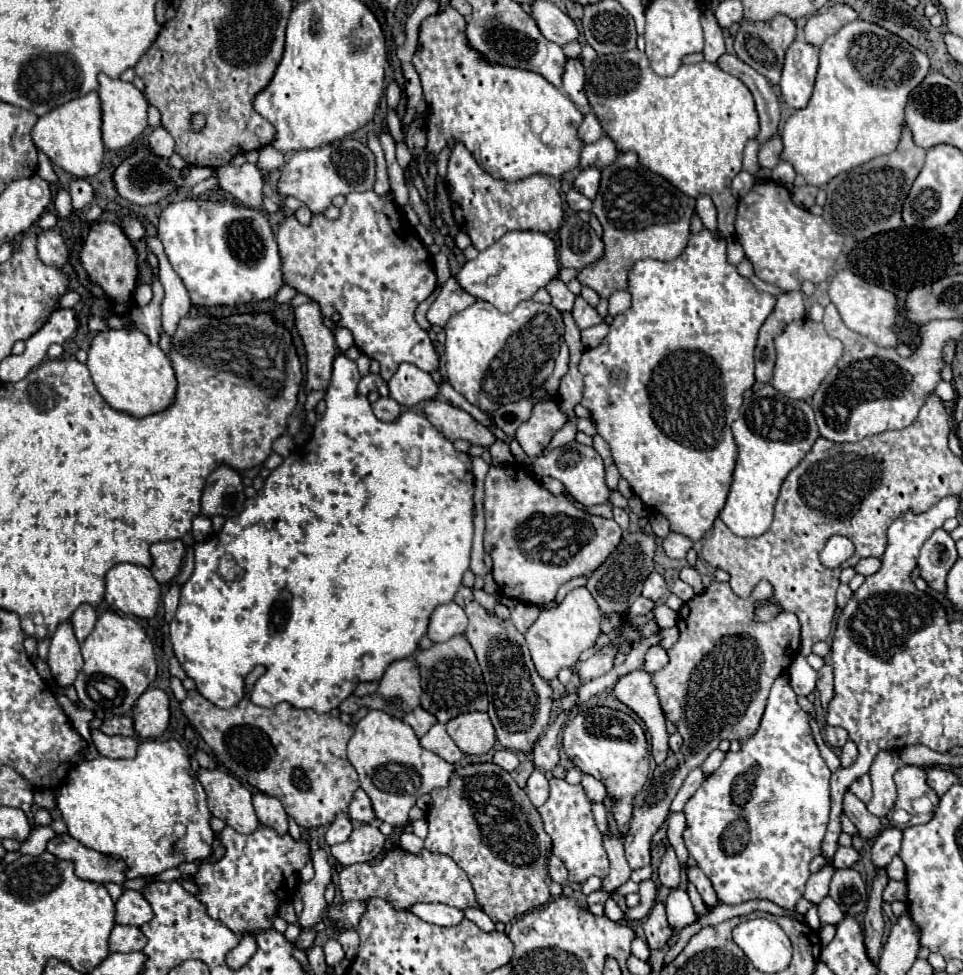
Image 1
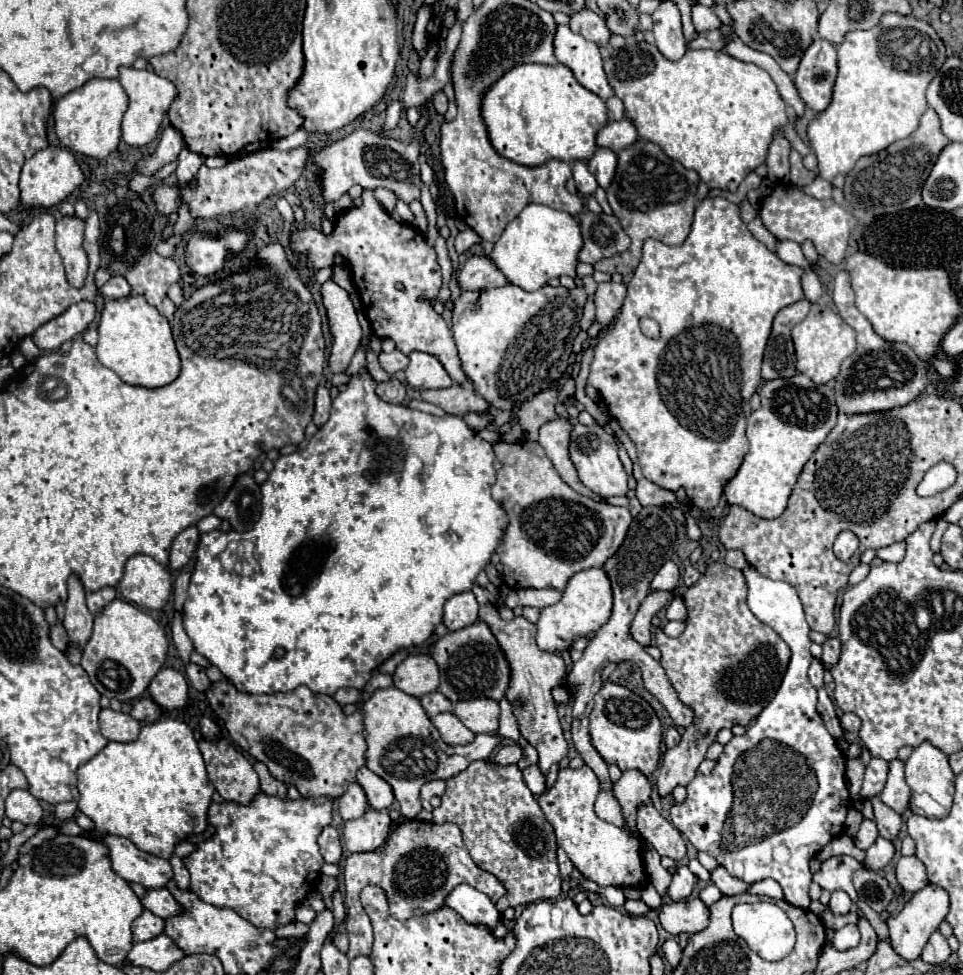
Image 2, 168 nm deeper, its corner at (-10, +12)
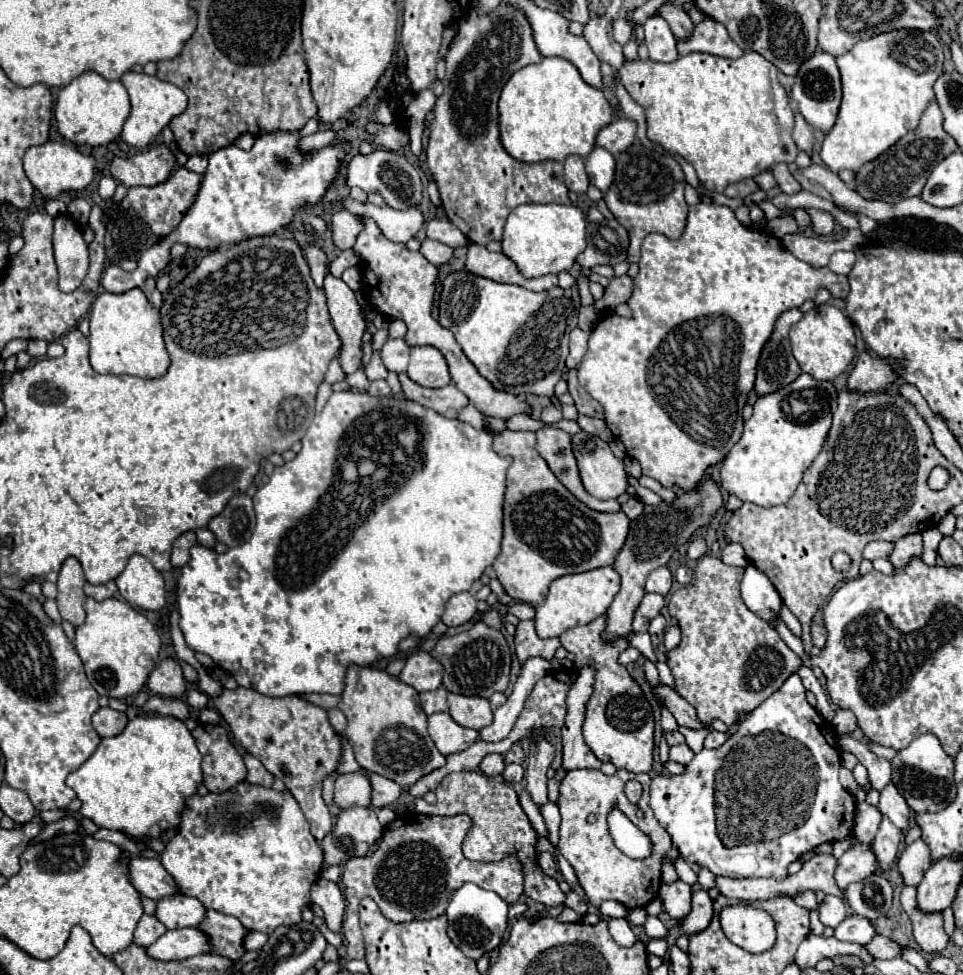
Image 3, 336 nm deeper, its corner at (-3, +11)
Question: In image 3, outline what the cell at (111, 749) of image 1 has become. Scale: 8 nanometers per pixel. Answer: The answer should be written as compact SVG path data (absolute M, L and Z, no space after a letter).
M103 707L93 715L93 729L101 737L115 737L127 727L127 715L121 711L113 711L111 707Z

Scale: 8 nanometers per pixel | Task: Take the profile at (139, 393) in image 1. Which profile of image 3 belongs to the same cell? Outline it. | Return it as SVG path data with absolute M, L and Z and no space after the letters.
M131 289L127 293L101 293L89 315L91 335L89 335L89 359L97 373L109 375L133 375L141 379L163 377L171 365L169 353L163 343L163 329L159 319L159 309L155 309L141 289Z

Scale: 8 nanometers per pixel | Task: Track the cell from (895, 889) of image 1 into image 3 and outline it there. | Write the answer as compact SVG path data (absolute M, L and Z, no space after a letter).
M917 839L915 843L911 843L909 847L905 847L897 859L897 867L899 867L899 873L903 877L903 883L905 885L911 885L911 887L917 887L923 879L923 873L925 873L925 867L929 869L931 867L931 859L929 859L929 847Z

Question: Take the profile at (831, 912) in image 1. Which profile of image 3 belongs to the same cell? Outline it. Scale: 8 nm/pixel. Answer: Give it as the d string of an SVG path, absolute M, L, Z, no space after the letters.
M827 895L825 901L819 905L821 923L827 927L837 927L847 917L847 905L843 899L835 895Z

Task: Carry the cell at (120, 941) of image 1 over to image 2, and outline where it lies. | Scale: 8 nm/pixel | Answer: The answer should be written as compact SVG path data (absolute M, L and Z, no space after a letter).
M144 910L144 914L134 920L132 932L134 932L134 942L152 940L164 932L164 920L154 916L150 910Z

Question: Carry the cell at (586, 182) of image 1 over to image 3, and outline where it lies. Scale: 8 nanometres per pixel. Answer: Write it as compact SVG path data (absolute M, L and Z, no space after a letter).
M595 147L583 161L585 161L589 181L599 191L605 193L609 189L611 181L613 181L613 175L615 175L615 159L613 159L613 155L603 147Z

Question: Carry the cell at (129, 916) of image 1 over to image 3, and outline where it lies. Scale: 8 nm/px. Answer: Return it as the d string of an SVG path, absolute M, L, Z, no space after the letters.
M175 893L175 895L163 897L157 901L155 917L167 929L197 927L205 917L205 907L193 897L185 897L181 893Z

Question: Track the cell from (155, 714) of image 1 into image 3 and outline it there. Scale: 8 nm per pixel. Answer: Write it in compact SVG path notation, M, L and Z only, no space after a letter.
M165 659L161 661L149 675L147 687L161 697L171 697L171 699L181 699L185 693L185 677L181 673L181 667L177 665L175 659Z

